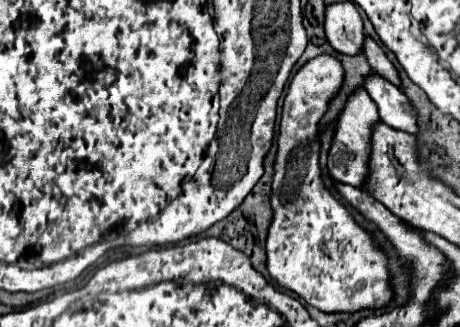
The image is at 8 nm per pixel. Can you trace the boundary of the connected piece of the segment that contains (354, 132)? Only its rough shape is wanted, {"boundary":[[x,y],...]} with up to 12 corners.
{"boundary":[[364,88],[336,118],[328,172],[362,186],[376,104]]}

